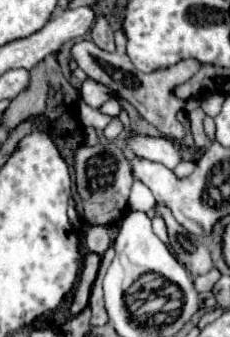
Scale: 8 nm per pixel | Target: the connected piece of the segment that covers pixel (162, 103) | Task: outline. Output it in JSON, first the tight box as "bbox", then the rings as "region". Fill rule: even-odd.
{"bbox":[71,31,201,141],"region":[[[117,31],[117,49],[113,53],[99,49],[93,41],[77,41],[71,47],[71,59],[77,61],[77,65],[95,81],[107,85],[117,97],[127,99],[139,113],[143,119],[147,119],[151,125],[155,125],[165,137],[173,139],[173,141],[181,141],[185,135],[183,125],[177,121],[177,113],[183,109],[185,101],[175,97],[175,87],[189,81],[199,69],[201,63],[197,59],[185,59],[179,61],[177,65],[165,67],[165,69],[157,69],[153,73],[141,73],[139,69],[135,69],[135,65],[131,63],[131,59],[125,53],[125,33]]]}

